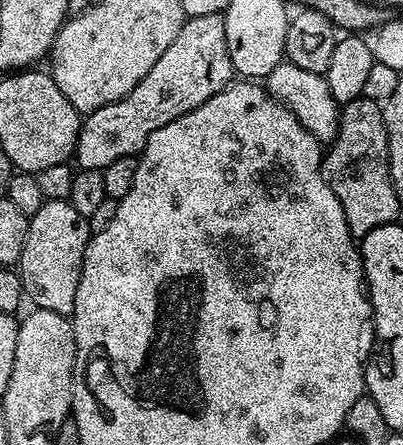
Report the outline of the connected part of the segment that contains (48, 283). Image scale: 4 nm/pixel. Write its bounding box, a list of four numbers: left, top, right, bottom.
[17,201,89,315]

